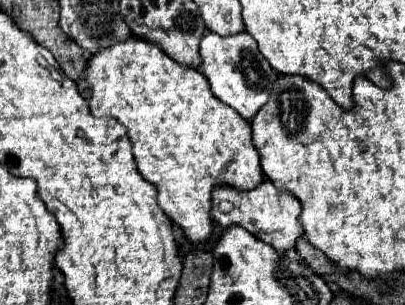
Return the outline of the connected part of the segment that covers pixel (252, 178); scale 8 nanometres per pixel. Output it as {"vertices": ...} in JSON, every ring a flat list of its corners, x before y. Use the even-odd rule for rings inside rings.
{"vertices":[[129,36,127,40,123,42,115,42,103,50,97,50,85,64,85,72,83,72,83,82,87,84,87,90,91,92,89,96,89,108,91,108,91,114,93,116,113,116,117,118,125,128,127,128,127,136,133,144,133,156,135,156,135,162,137,162,137,168,139,168,139,174,149,180,151,184,155,184,157,192,159,192,159,206,163,208,163,212,183,228,183,232,187,234,187,238,191,242,203,242,211,236,213,232,213,220,211,220,211,188,217,186,217,184,229,184,229,186,235,186,239,190,251,190,255,188,261,180,263,180,263,172,261,172,261,164,259,164,259,154,255,150,255,146,251,144,251,128,249,128,249,122,243,122,243,118,239,118,239,114,235,114,235,110,231,110,227,104,219,102,209,86,207,86,207,78,197,70,197,68,191,68,191,66,183,66,179,62,175,62,173,58,169,58,161,46,157,46,155,42,151,40,145,40,145,38,139,38,139,36]]}

